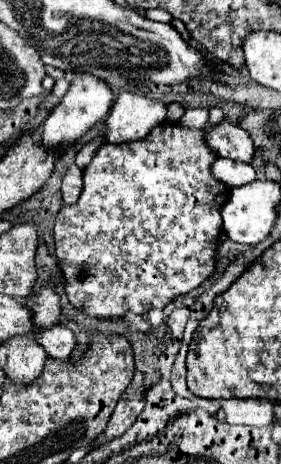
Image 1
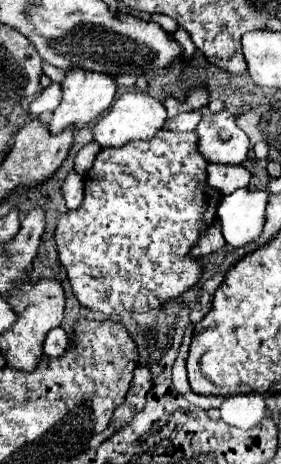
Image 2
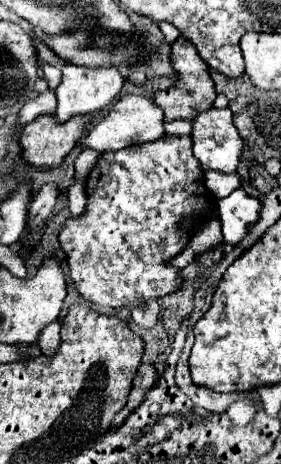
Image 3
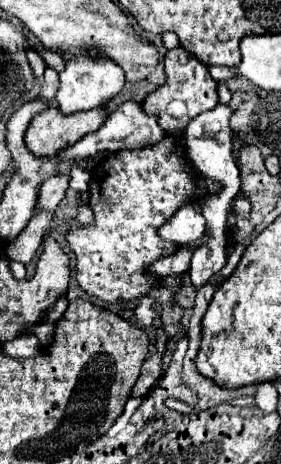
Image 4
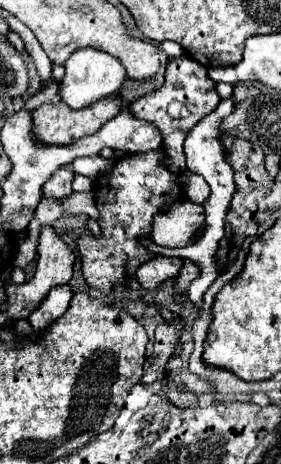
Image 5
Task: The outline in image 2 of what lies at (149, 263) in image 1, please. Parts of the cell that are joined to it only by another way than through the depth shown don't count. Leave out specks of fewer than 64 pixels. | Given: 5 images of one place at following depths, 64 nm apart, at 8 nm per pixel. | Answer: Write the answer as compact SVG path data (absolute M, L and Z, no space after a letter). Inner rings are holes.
M160 130L150 140L132 140L128 144L120 146L120 148L102 148L98 152L92 168L86 172L84 200L82 200L80 208L68 210L66 214L62 214L58 218L58 226L56 226L56 232L54 232L58 258L60 258L62 266L66 268L72 292L74 292L76 300L80 302L80 306L84 306L88 310L94 310L94 312L102 312L106 316L114 316L114 314L120 314L124 310L126 312L148 312L148 310L154 310L154 308L162 308L168 300L178 298L182 292L190 290L192 286L196 286L200 282L202 264L200 264L198 258L190 256L190 250L198 242L198 238L202 234L206 234L206 230L212 226L212 222L216 222L216 208L218 208L220 200L224 198L222 192L218 192L216 188L212 188L208 184L206 166L208 166L208 160L198 152L198 134L196 132Z

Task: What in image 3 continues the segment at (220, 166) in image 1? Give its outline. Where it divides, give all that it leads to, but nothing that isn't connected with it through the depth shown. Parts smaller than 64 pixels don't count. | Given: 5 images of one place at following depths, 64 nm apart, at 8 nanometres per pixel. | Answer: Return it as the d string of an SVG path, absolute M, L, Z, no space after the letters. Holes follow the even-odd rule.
M208 170L206 172L206 188L218 196L218 198L224 198L228 196L230 192L238 190L242 186L242 176L238 172L218 172L218 170Z

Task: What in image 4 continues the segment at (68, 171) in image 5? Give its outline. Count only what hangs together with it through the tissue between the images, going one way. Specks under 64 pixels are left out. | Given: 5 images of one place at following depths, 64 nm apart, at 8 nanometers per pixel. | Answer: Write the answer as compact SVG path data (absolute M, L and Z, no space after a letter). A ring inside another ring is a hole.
M58 174L52 176L48 180L44 180L40 184L38 190L38 200L36 200L36 210L46 210L46 212L54 212L58 202L64 198L64 192L68 190L68 176Z

